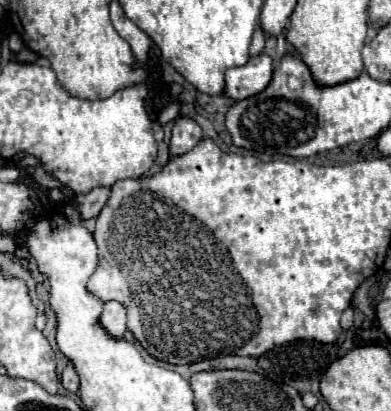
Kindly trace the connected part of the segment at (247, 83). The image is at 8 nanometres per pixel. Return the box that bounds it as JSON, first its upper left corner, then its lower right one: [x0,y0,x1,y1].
[224,54,274,100]

